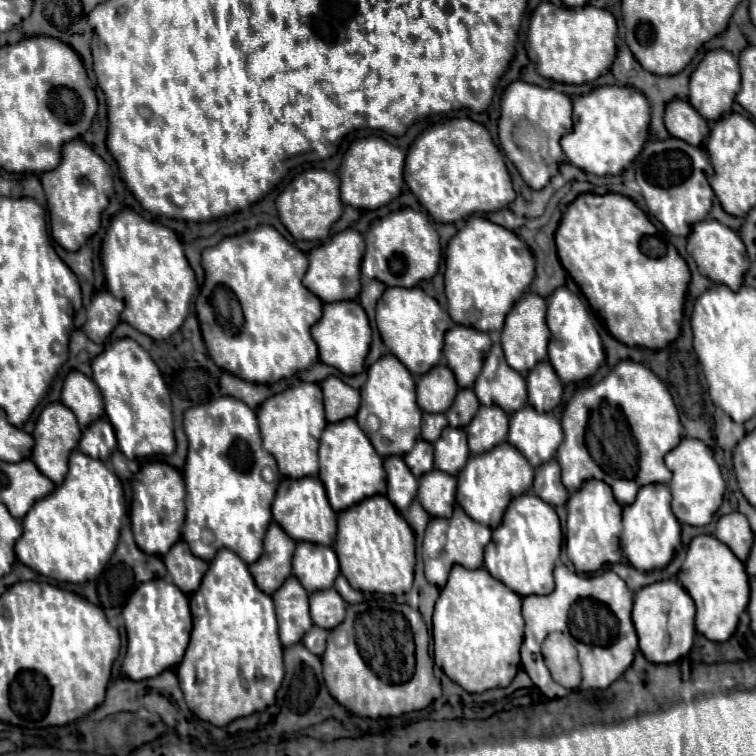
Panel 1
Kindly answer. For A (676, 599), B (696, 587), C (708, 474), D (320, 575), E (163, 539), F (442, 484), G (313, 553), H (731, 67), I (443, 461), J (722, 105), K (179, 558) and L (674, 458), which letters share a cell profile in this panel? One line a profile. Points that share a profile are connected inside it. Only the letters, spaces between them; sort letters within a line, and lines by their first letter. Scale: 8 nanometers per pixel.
A
B
C L
D G
E
F
H J
I
K

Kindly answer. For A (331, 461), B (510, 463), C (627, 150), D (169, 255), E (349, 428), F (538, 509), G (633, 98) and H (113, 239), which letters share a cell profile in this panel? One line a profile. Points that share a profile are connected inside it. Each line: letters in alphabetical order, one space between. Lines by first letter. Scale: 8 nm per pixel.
A E
B
C G
D H
F

